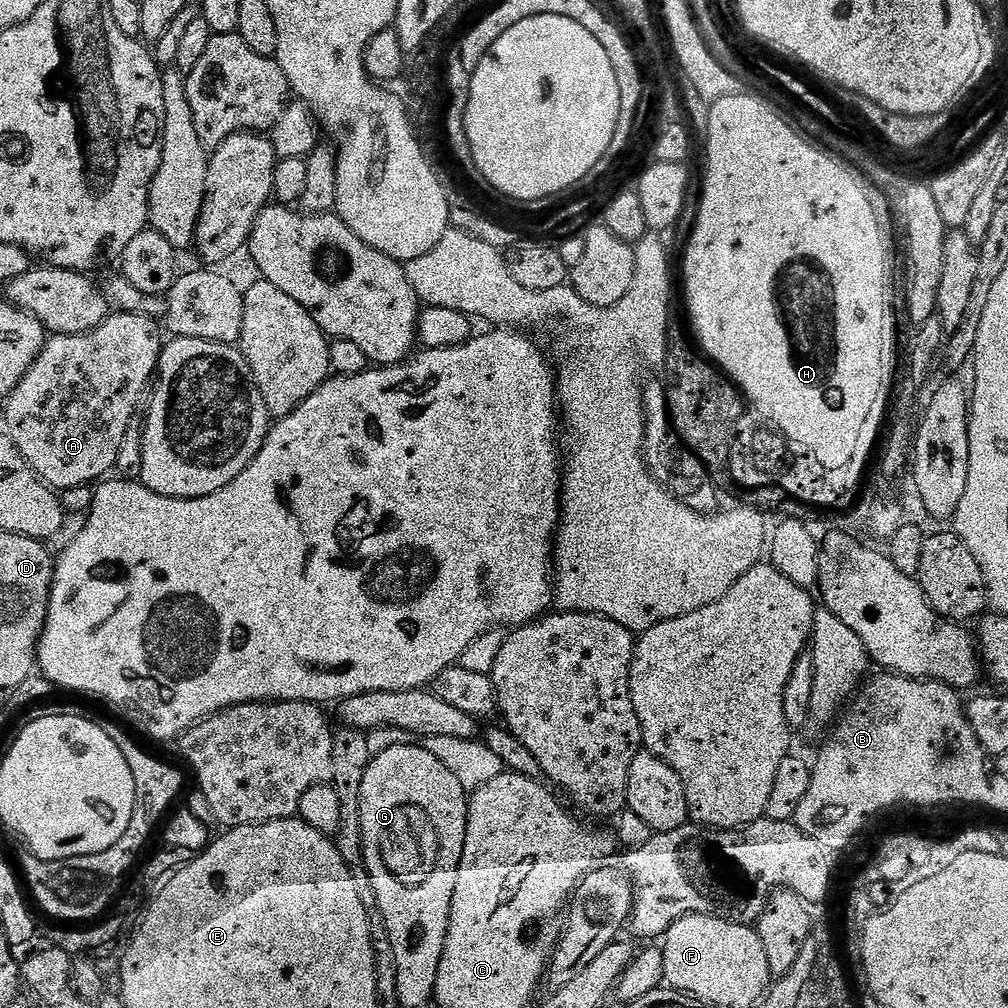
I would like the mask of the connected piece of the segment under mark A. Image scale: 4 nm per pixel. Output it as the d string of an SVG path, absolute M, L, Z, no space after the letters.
M117 311L89 332L53 335L22 382L18 382L16 389L6 397L5 404L8 405L4 408L3 427L36 477L49 488L63 490L92 486L103 481L115 469L118 449L122 447L122 438L126 438L126 426L137 419L136 407L144 391L145 396L149 391L160 366L162 339L156 324L159 323L151 316Z

